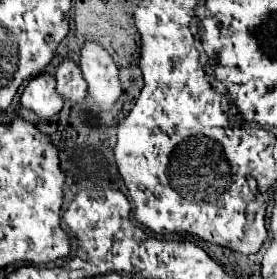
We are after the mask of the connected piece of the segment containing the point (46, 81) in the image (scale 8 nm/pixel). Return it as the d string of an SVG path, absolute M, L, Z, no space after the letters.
M41 73L31 79L21 95L21 105L31 109L41 121L51 121L63 107L63 99L55 91L55 77Z

